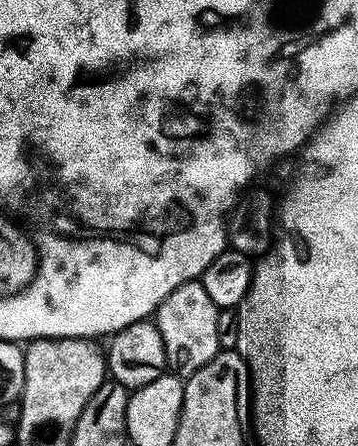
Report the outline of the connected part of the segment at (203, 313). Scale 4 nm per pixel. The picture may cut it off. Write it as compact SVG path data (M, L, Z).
M199 280L173 288L173 292L161 300L153 321L161 332L161 340L165 340L165 356L170 373L186 380L190 374L197 372L197 368L209 364L209 360L213 360L213 356L219 353L221 347L217 340L217 316L220 309L220 306L213 304L209 292L205 292Z

